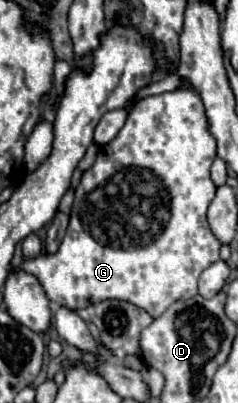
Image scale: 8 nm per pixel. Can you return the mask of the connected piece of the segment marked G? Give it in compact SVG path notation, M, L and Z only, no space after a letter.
M186 84L174 92L164 92L160 96L148 96L148 98L142 98L134 104L134 108L130 110L128 118L126 118L126 124L122 126L122 130L118 132L118 136L104 148L100 148L98 152L98 158L94 162L94 166L90 170L84 172L82 176L82 184L76 188L76 198L74 198L74 206L72 206L72 214L70 214L70 224L68 224L68 232L64 236L64 240L60 242L58 250L54 254L40 254L36 258L28 258L26 262L20 264L20 270L28 272L28 274L34 274L42 288L46 290L48 298L54 302L54 304L60 304L60 306L68 306L72 310L80 310L80 308L86 308L86 306L92 306L92 304L98 304L102 300L124 300L124 302L130 302L138 308L144 308L152 318L158 318L166 312L166 308L182 298L194 298L198 294L198 276L204 268L208 268L212 262L220 260L220 242L214 238L208 222L206 222L206 212L208 212L208 206L210 202L214 200L214 194L216 194L216 186L210 178L210 166L216 158L216 142L214 142L214 136L210 134L208 130L208 118L206 118L206 112L204 112L204 106L202 106L202 100L200 96L196 94L196 90Z

